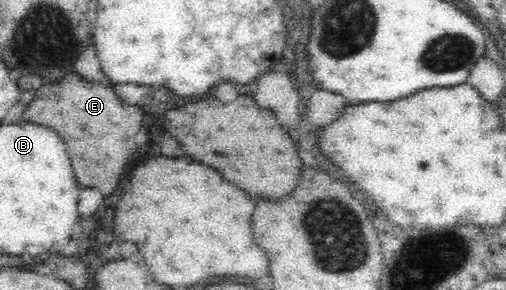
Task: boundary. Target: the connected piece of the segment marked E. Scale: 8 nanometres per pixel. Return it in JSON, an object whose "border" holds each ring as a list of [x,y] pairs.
{"border":[[[65,74],[59,82],[43,84],[36,90],[21,119],[51,126],[67,146],[79,186],[97,186],[107,196],[115,190],[127,170],[127,160],[137,150],[141,116],[143,110],[121,102],[111,86],[87,82],[77,74]]]}

